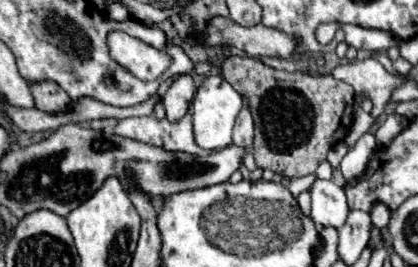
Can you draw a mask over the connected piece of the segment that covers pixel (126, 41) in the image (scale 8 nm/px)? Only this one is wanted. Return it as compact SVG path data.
M123 32L109 34L109 50L111 50L111 56L121 66L125 66L129 72L133 72L141 80L159 78L171 62L171 58L165 52L155 50Z

